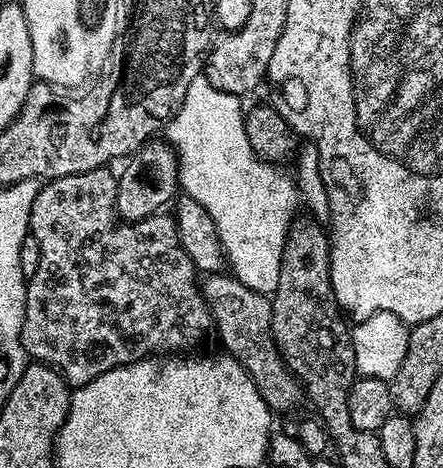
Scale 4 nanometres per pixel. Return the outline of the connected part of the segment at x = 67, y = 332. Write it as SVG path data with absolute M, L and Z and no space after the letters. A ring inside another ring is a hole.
M108 166L96 167L87 173L75 173L71 177L48 180L39 189L39 193L31 205L29 229L35 237L35 241L39 241L41 252L39 253L39 269L35 269L35 273L28 276L25 284L25 317L21 330L21 344L30 360L52 367L54 371L61 374L66 383L74 388L81 387L95 377L128 363L137 363L141 359L157 357L162 353L177 353L180 352L177 351L180 347L193 349L193 346L208 331L209 334L211 331L209 307L205 303L205 298L201 295L198 269L191 261L191 257L187 257L187 253L179 241L177 223L174 221L172 214L158 213L149 215L146 219L139 220L138 223L126 223L117 214L117 175L114 172L109 172L109 170Z

